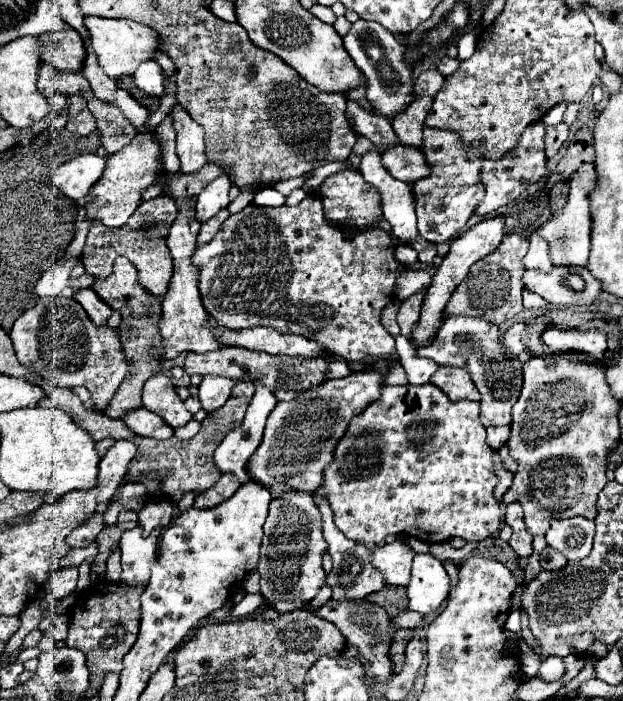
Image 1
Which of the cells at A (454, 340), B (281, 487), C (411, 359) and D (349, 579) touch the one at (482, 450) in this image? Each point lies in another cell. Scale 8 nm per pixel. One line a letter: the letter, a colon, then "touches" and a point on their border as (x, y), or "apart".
A: touches (480, 416)
B: touches (345, 433)
C: touches (419, 384)
D: touches (338, 528)

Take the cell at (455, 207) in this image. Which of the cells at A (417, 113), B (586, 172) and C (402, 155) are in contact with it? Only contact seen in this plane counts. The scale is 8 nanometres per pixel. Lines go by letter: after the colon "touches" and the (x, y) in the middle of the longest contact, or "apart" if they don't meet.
A: touches (423, 136)
B: apart
C: touches (429, 166)

